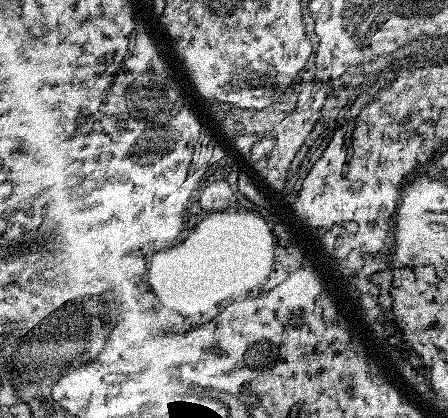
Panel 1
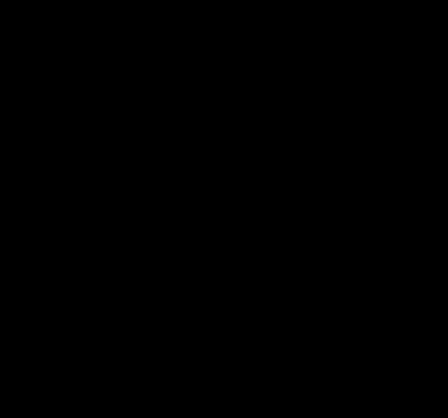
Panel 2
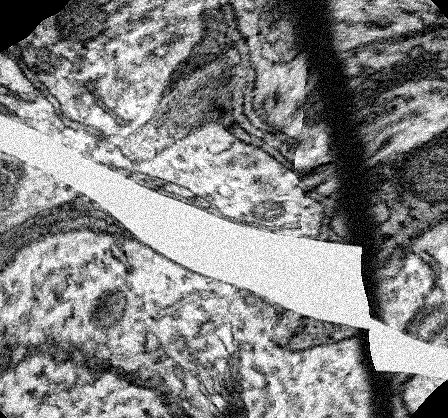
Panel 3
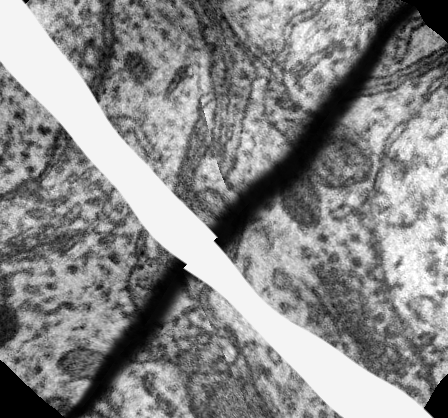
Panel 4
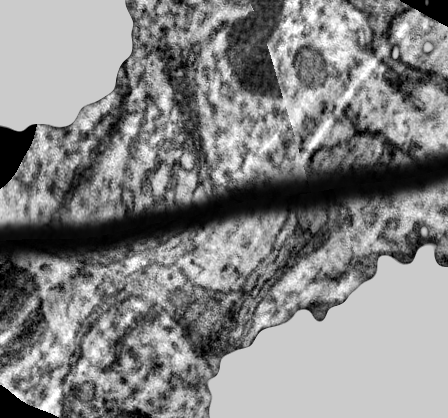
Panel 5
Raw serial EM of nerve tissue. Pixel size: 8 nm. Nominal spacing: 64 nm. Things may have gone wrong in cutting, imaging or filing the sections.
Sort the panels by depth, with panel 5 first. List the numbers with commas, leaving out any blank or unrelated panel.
5, 3, 4, 1

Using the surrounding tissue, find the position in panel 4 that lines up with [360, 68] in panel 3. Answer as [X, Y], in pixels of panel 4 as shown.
[375, 314]

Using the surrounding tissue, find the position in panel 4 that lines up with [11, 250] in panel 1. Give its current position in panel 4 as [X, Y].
[369, 343]

